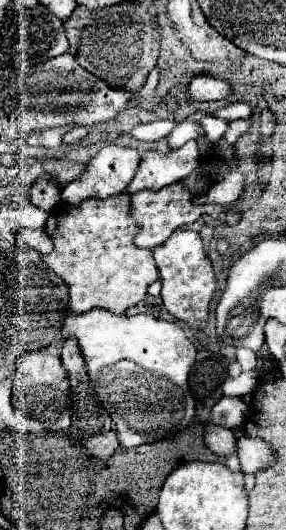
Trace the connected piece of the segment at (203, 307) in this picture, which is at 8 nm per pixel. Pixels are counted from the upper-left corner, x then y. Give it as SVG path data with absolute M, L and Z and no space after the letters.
M175 230L163 244L153 248L153 256L163 282L161 290L163 306L171 316L183 320L193 330L203 332L209 320L209 304L217 290L217 278L213 264L205 254L201 236L193 230Z

